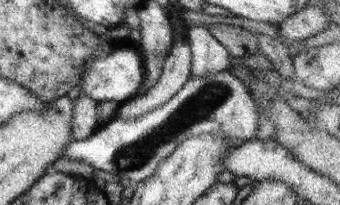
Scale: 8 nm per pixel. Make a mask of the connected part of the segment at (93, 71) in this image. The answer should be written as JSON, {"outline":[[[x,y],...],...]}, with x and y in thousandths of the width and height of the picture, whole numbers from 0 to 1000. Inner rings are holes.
{"outline":[[[335,220],[326,254],[259,307],[259,341],[244,337],[238,429],[282,498],[335,488],[359,502],[394,473],[426,385],[426,312],[421,263],[406,239],[359,234]]]}

